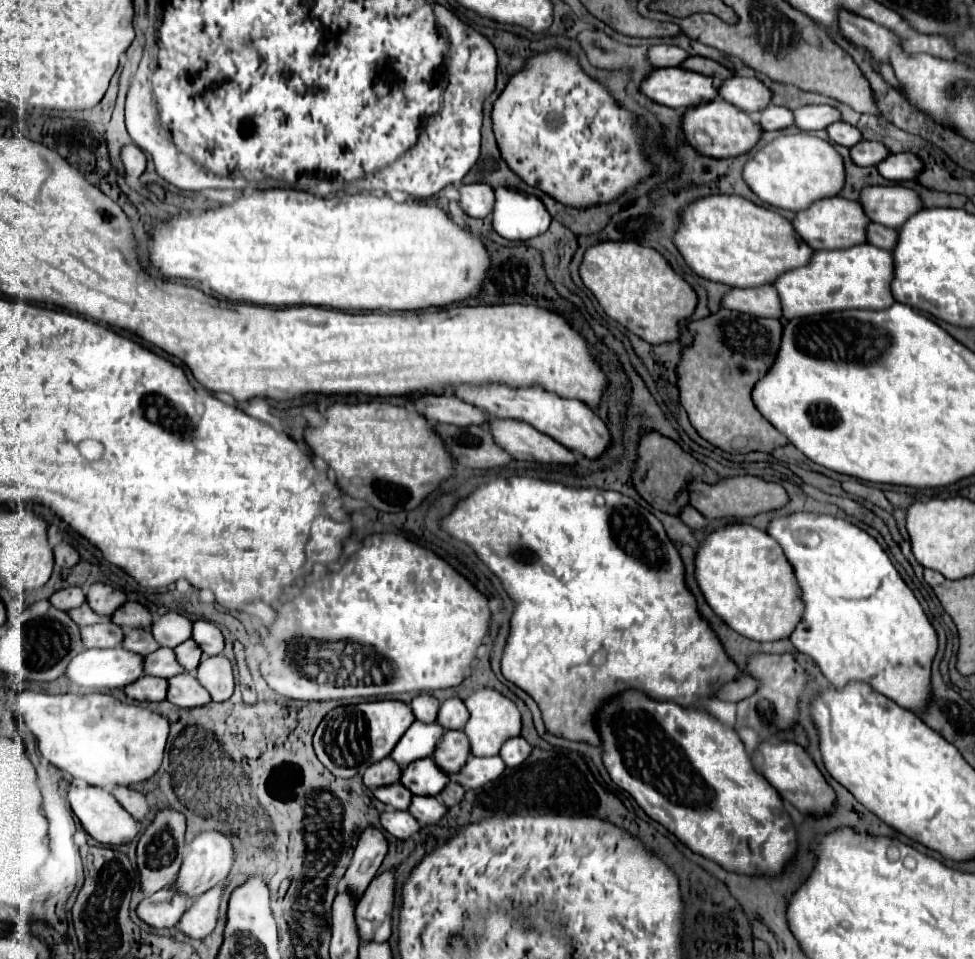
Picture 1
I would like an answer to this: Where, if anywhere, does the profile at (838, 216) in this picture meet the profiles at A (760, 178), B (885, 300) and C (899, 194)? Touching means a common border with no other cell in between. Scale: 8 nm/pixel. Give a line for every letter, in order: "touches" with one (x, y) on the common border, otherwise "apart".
A: touches (815, 201)
B: touches (839, 247)
C: touches (863, 211)

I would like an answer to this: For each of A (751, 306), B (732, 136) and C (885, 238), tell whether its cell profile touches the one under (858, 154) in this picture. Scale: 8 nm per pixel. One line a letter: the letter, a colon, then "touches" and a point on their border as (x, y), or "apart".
A: apart
B: apart
C: apart

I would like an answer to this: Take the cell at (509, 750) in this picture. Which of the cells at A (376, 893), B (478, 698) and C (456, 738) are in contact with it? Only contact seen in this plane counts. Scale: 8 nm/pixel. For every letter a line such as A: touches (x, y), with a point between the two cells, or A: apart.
A: apart
B: touches (505, 741)
C: apart

